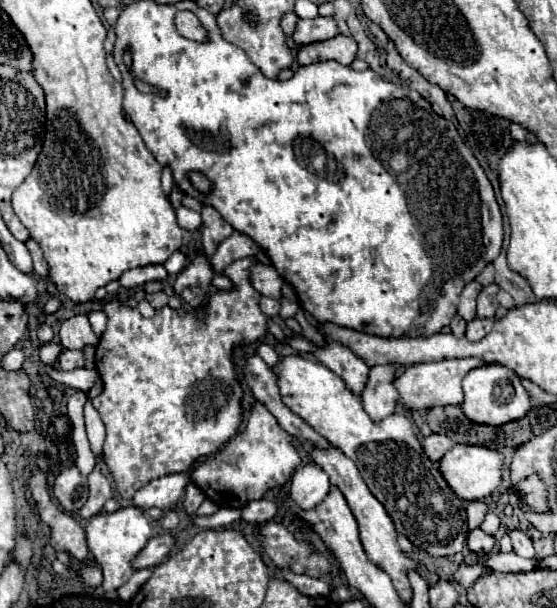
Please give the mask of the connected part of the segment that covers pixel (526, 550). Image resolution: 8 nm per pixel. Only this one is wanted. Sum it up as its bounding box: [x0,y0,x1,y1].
[510,529,536,559]

